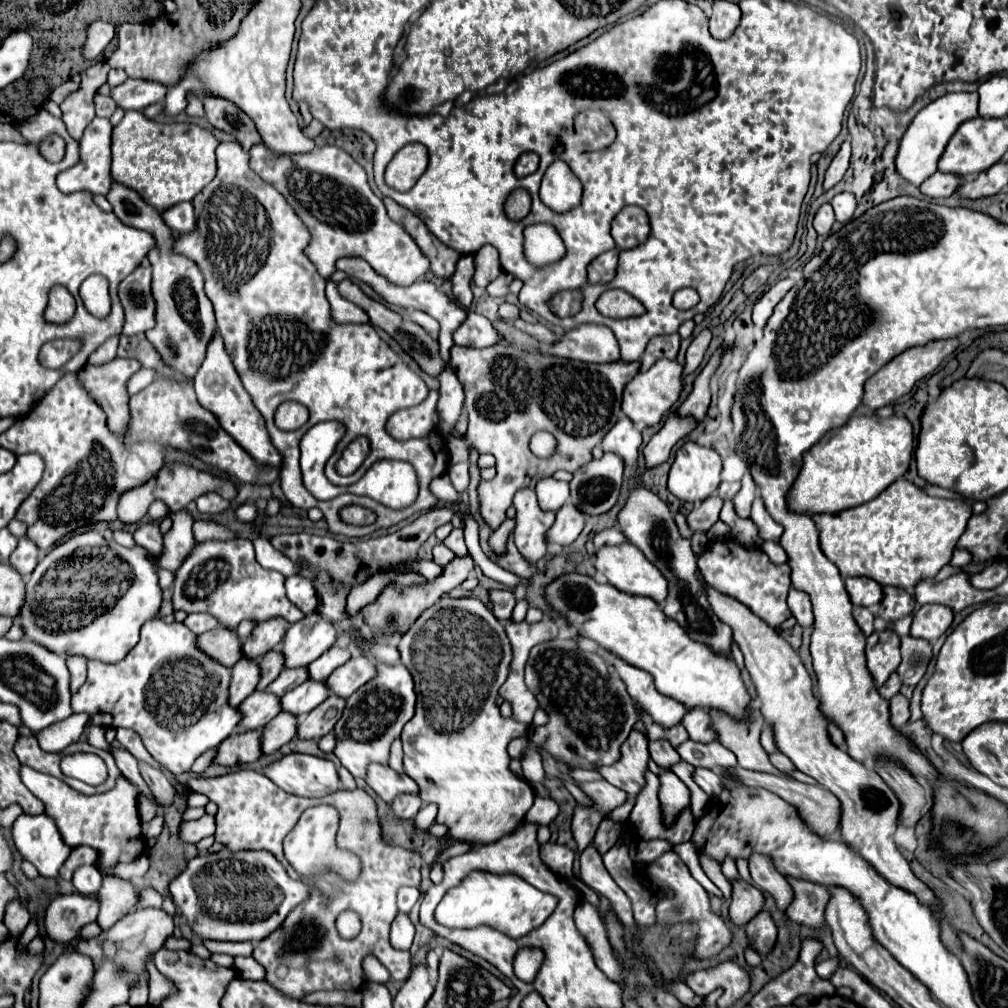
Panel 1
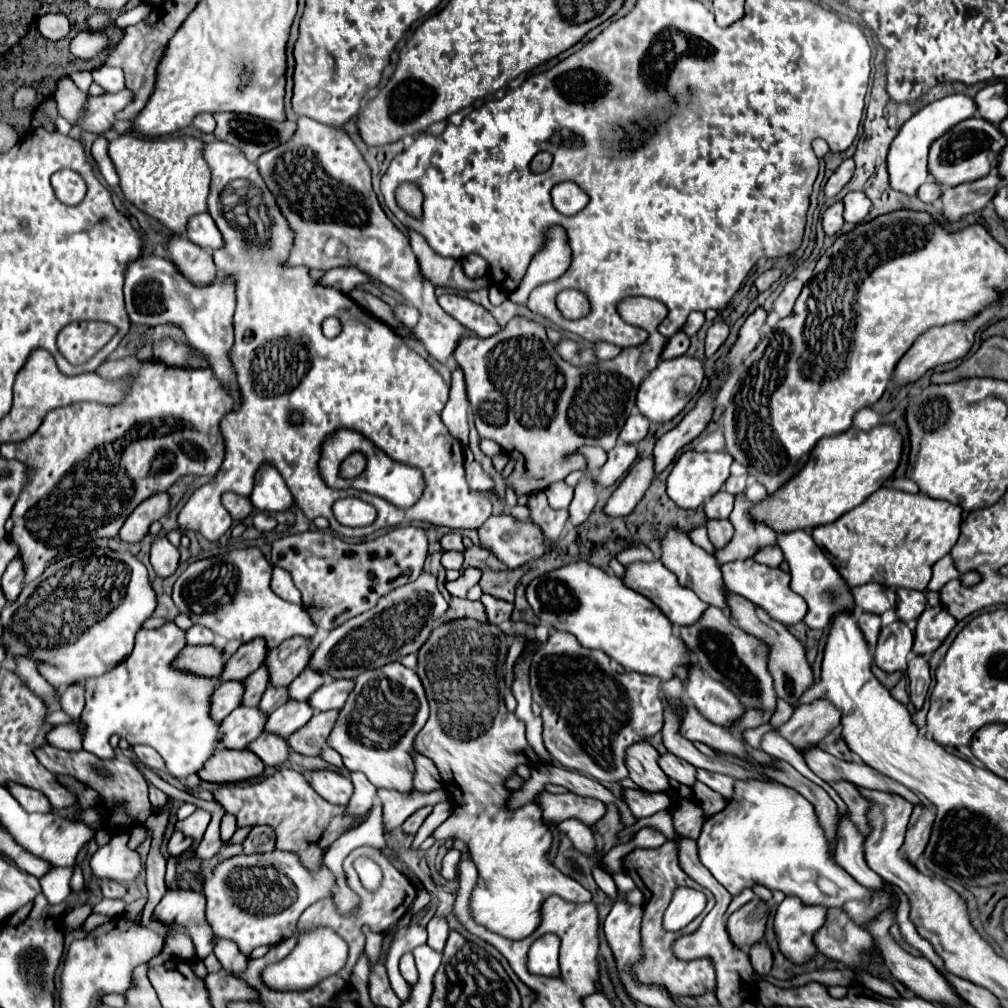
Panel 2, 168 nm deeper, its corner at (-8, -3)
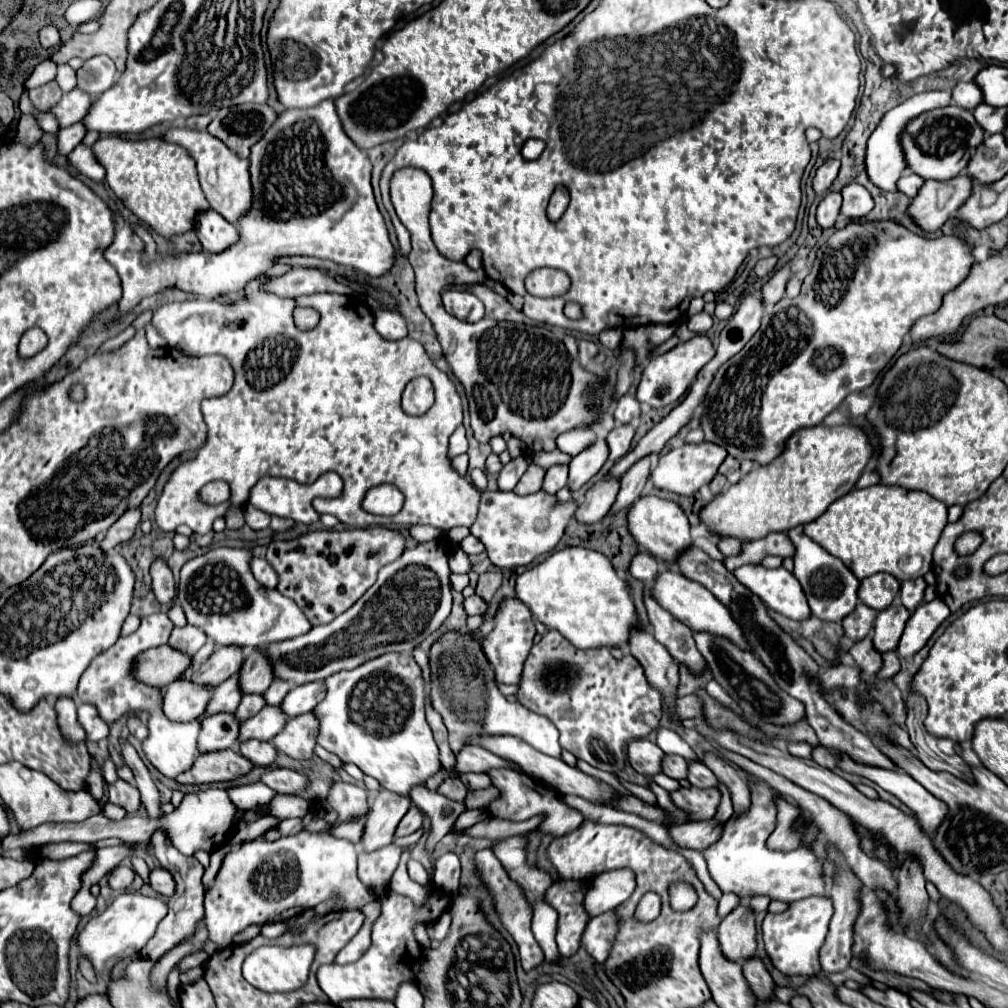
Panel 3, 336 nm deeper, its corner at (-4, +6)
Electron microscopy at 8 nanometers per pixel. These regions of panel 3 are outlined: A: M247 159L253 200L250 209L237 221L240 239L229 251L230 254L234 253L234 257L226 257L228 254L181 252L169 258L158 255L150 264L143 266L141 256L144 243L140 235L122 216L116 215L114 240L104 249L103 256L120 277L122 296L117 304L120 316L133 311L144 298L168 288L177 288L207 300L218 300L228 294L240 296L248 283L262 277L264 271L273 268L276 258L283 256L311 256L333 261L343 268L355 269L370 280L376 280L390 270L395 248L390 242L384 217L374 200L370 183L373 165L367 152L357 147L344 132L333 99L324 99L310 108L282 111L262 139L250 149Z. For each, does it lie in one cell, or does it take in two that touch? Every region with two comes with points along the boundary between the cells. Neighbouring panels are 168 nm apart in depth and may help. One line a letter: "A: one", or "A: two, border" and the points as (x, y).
A: one

